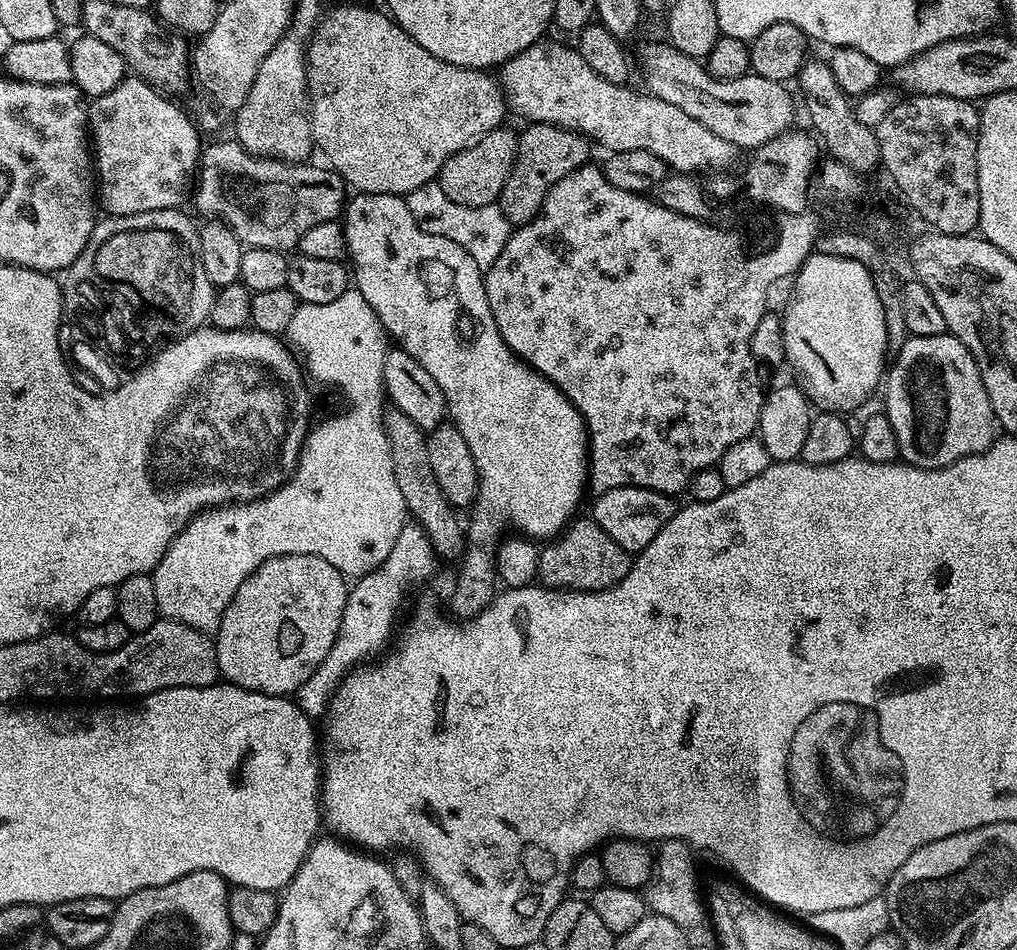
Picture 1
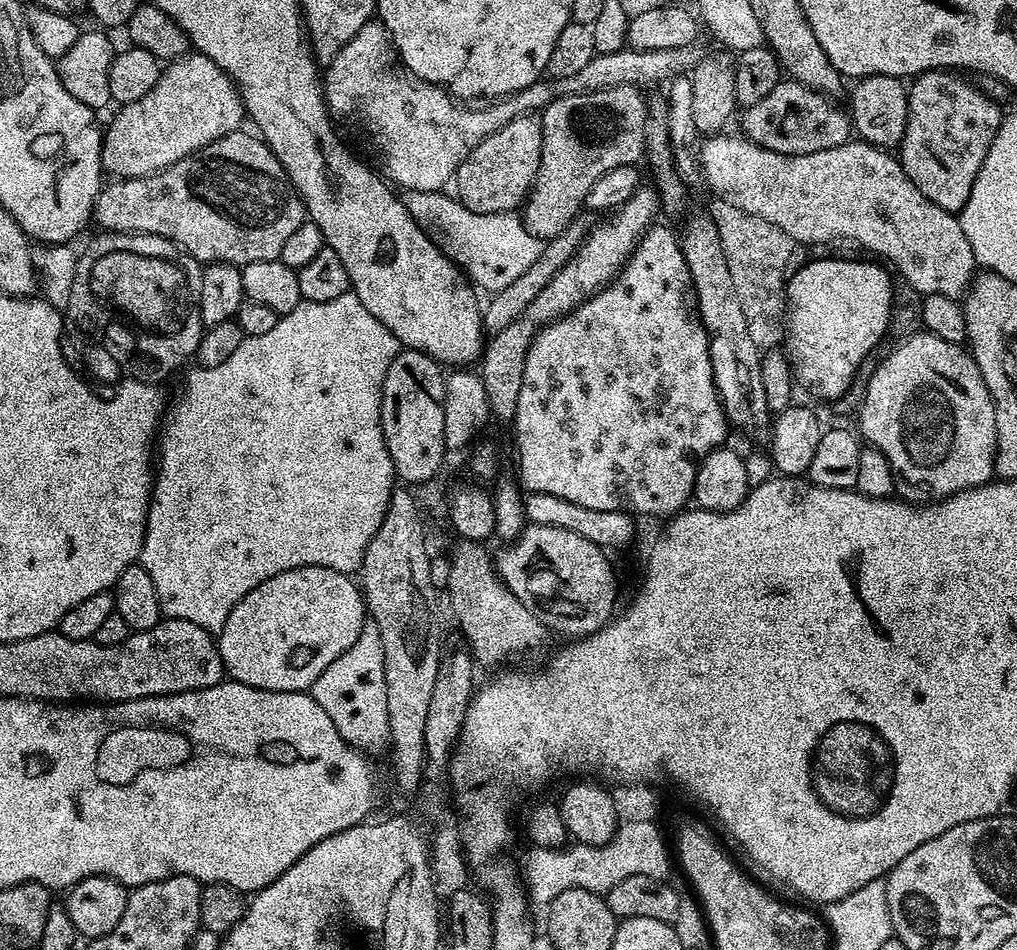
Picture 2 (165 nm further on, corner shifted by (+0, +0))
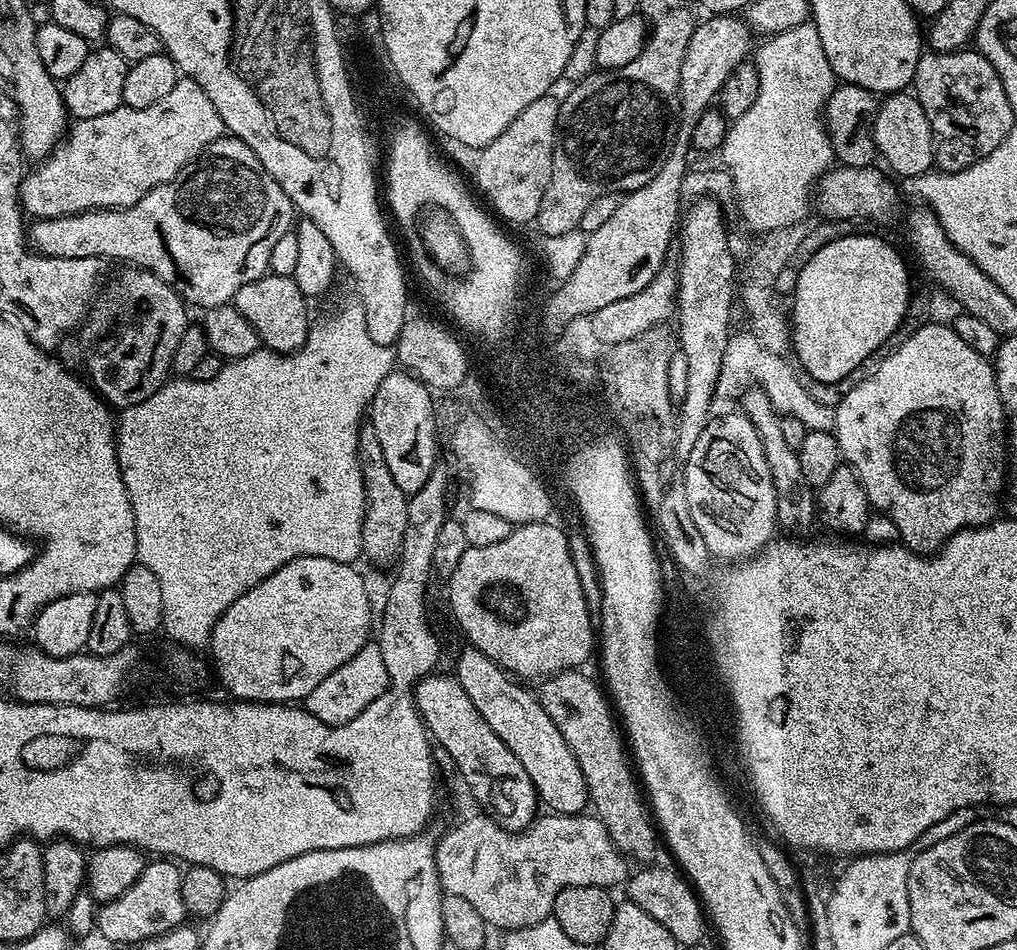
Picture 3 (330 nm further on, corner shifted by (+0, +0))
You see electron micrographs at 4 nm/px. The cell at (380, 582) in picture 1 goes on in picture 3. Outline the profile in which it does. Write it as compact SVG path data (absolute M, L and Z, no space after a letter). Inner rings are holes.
M369 642L358 650L358 654L354 654L354 658L350 658L350 662L338 666L334 674L326 674L326 678L322 678L322 682L318 682L318 686L314 686L314 690L304 697L302 704L322 722L333 726L345 724L358 718L358 714L362 714L362 710L366 710L374 698L387 692L389 683L388 661L384 658L384 651L375 642Z

